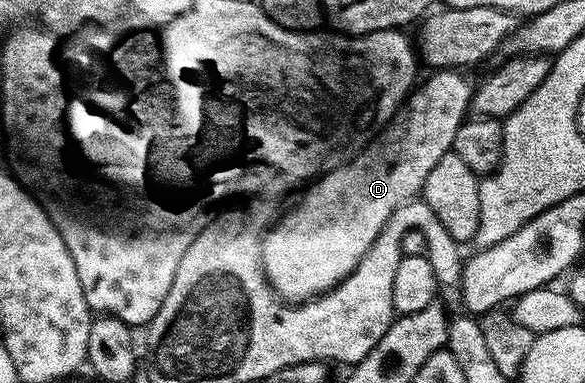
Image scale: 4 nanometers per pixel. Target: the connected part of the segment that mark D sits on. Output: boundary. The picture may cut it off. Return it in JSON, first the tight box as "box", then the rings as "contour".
{"box":[261,69,475,305],"contour":[[[437,69],[430,75],[433,76],[408,96],[404,106],[384,124],[383,130],[368,146],[356,152],[348,161],[342,161],[316,176],[306,186],[310,187],[298,197],[297,207],[291,208],[289,212],[286,210],[272,228],[266,231],[265,240],[261,242],[263,269],[274,293],[285,302],[294,305],[308,303],[310,299],[344,282],[375,245],[390,217],[404,203],[414,202],[424,192],[431,169],[439,165],[444,155],[453,151],[455,133],[459,133],[471,111],[475,83],[465,76],[468,74],[457,69]]]}

